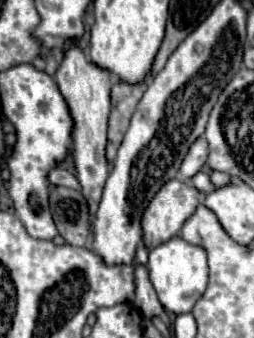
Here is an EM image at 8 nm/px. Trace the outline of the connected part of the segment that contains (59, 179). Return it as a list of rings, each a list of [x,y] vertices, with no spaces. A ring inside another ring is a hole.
[[[60,167],[52,169],[52,171],[50,171],[50,175],[48,175],[48,179],[50,179],[50,183],[52,183],[52,185],[64,185],[64,187],[80,189],[80,185],[78,185],[78,179],[76,179],[76,177],[74,177],[70,171],[66,171],[66,169],[60,169]]]

